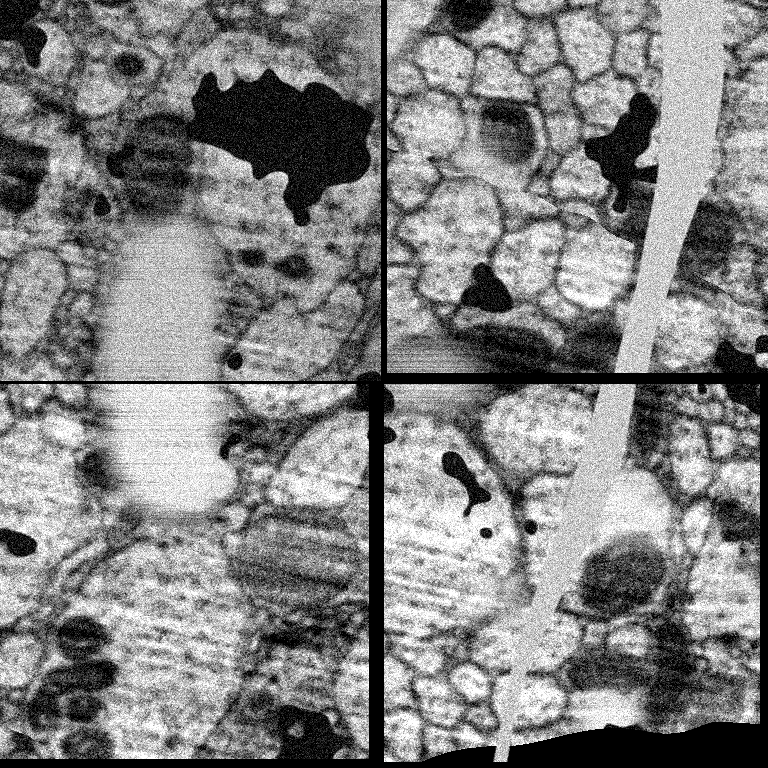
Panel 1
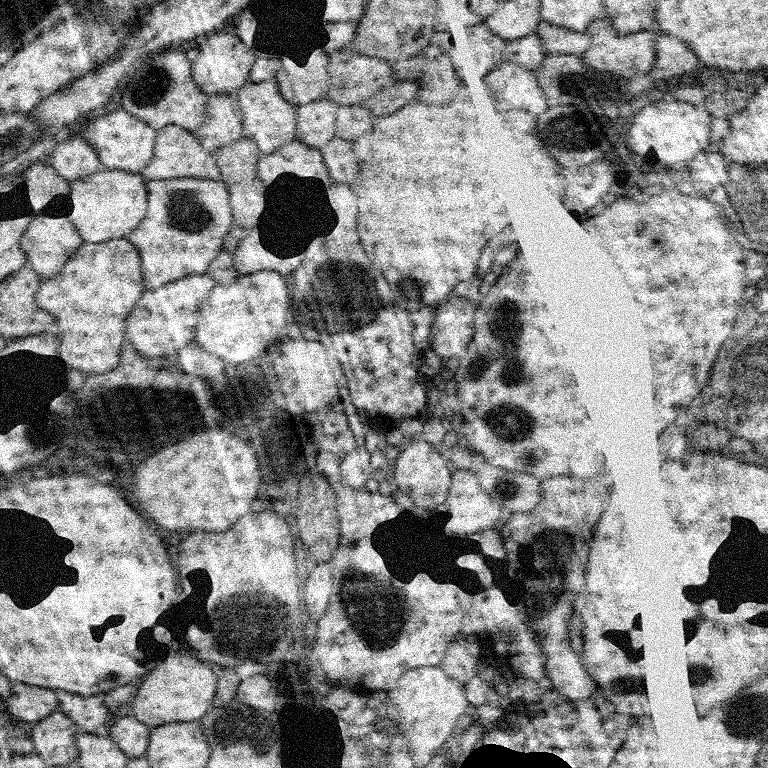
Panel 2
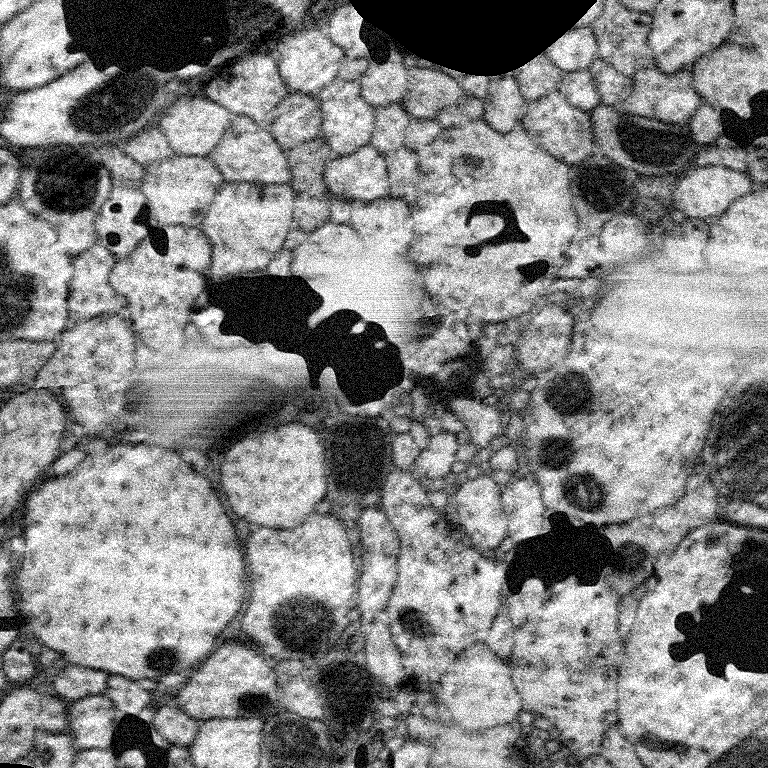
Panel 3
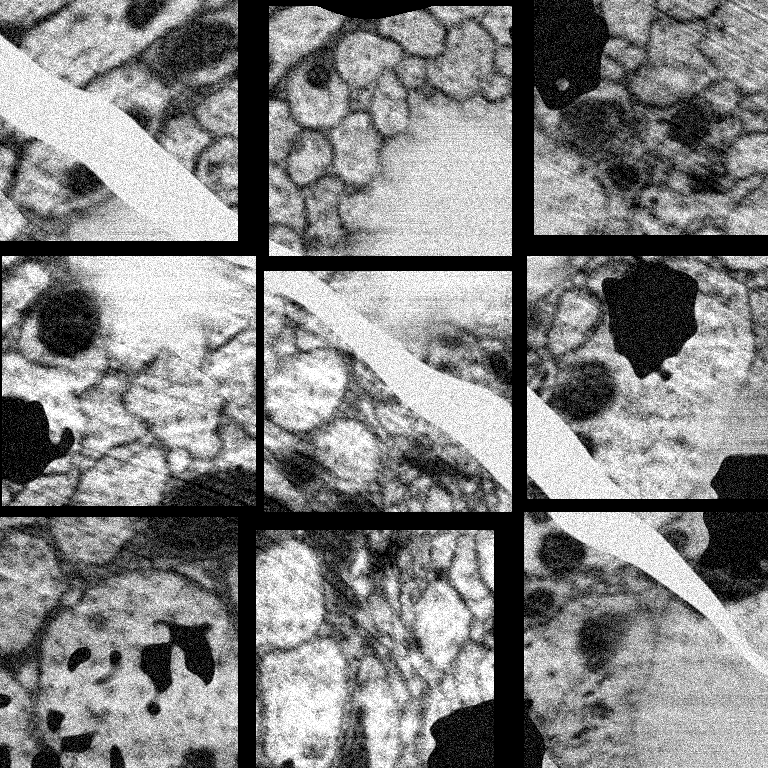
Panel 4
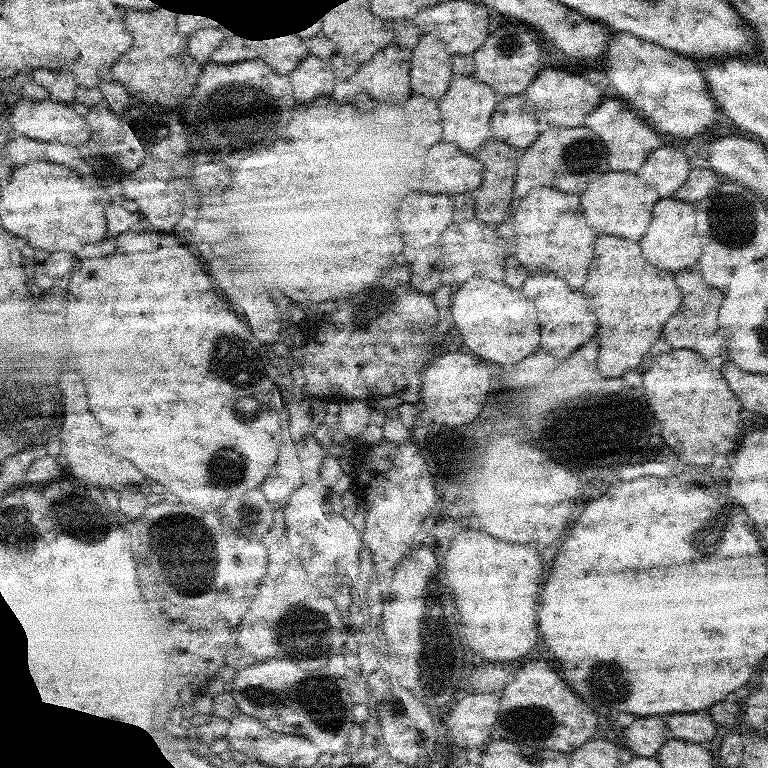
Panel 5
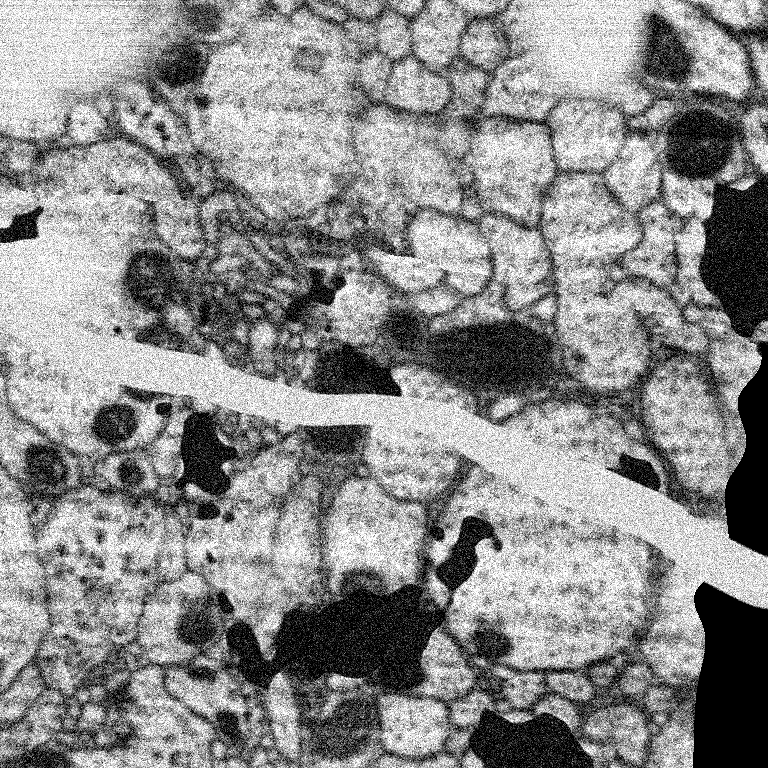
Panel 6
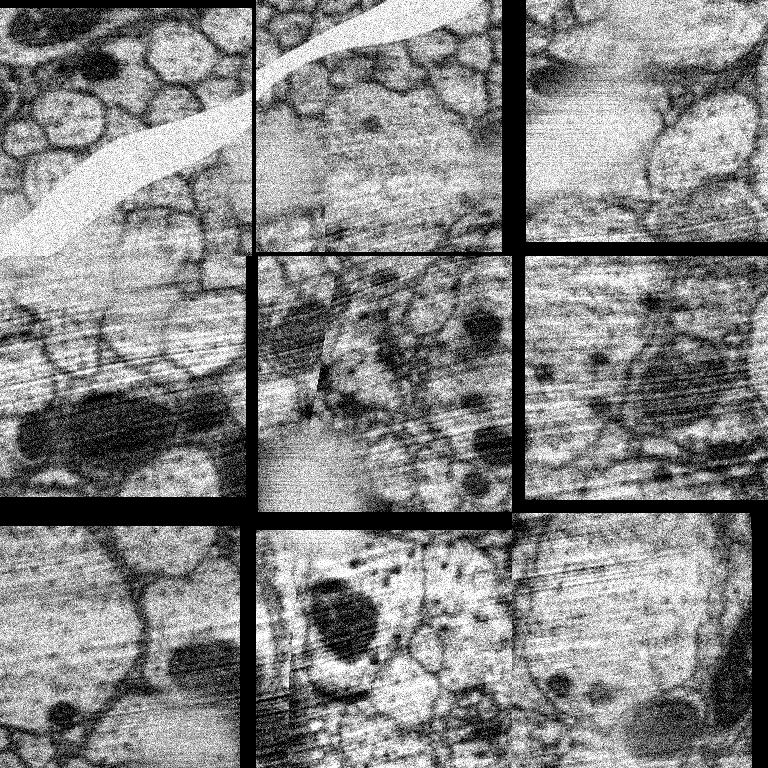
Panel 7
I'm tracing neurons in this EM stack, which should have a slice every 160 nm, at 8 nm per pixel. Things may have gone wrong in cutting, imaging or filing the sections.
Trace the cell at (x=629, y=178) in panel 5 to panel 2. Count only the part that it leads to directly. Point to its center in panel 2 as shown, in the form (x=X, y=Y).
(x=108, y=204)

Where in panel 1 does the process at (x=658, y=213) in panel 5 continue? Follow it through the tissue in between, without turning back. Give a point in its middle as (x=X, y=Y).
(x=411, y=175)

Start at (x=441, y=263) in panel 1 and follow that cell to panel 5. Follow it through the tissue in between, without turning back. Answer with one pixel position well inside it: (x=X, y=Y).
(x=631, y=300)

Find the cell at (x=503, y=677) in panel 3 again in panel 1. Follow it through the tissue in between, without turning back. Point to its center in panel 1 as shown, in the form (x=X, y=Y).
(x=36, y=285)

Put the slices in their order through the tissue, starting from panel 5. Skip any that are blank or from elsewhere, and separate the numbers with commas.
5, 4, 6, 3, 7, 2, 1

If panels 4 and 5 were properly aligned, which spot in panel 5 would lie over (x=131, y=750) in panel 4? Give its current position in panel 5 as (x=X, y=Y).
(x=681, y=661)

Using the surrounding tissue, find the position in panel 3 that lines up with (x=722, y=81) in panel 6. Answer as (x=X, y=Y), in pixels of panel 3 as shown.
(x=60, y=120)

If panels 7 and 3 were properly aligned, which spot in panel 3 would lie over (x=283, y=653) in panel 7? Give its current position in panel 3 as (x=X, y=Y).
(x=361, y=606)

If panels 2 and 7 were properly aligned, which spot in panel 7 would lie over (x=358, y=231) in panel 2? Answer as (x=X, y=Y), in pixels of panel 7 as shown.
(x=326, y=263)

